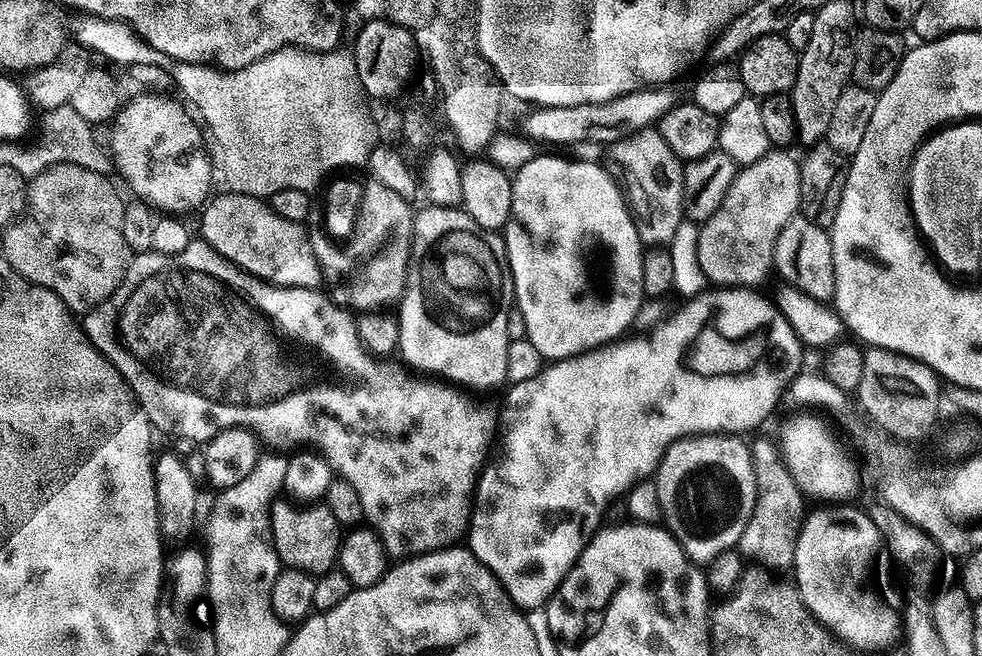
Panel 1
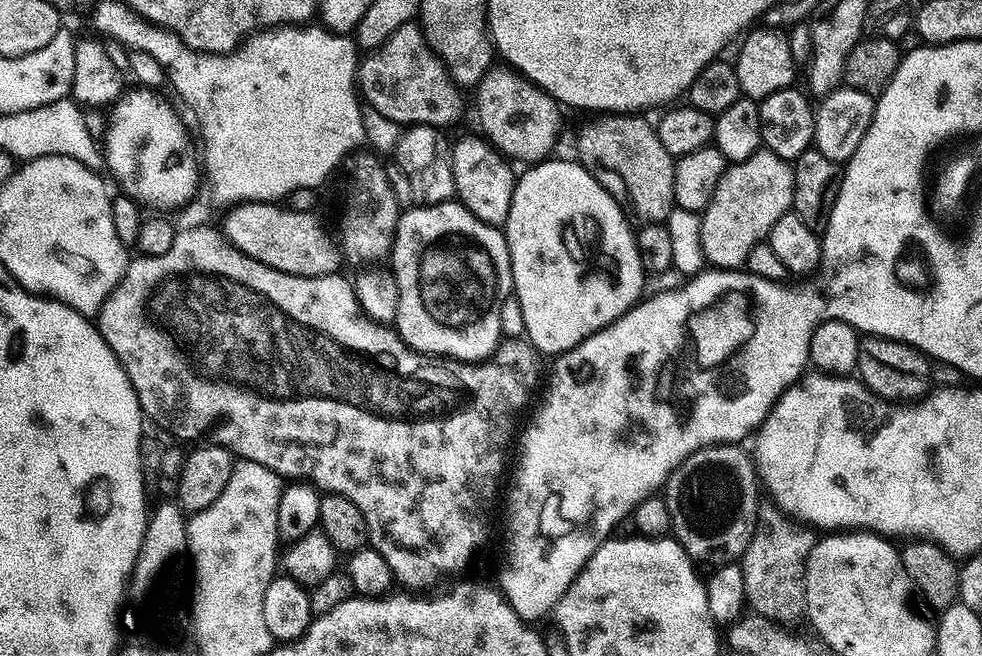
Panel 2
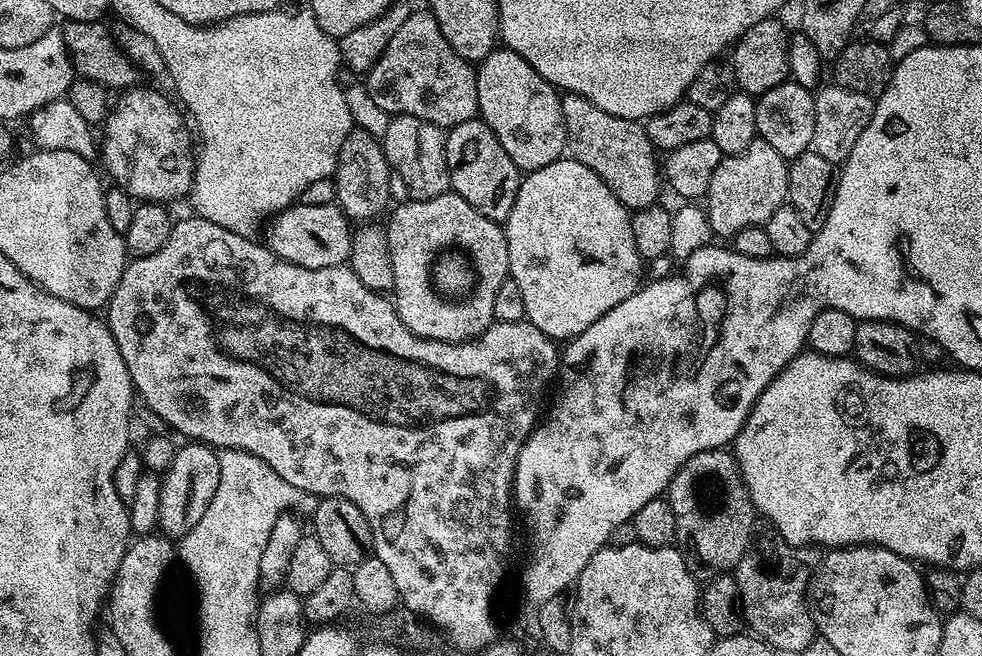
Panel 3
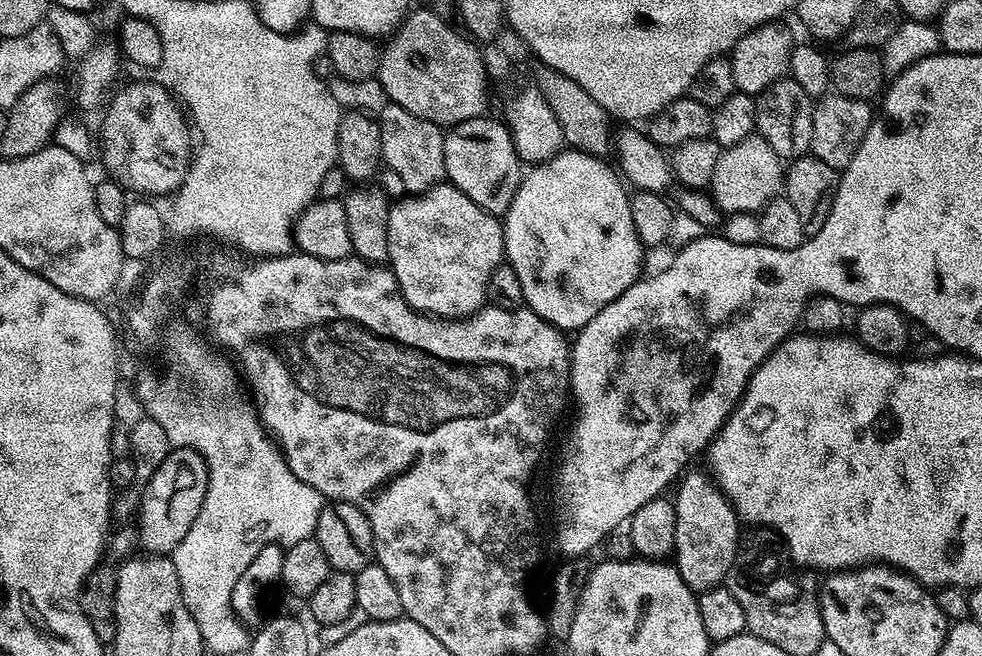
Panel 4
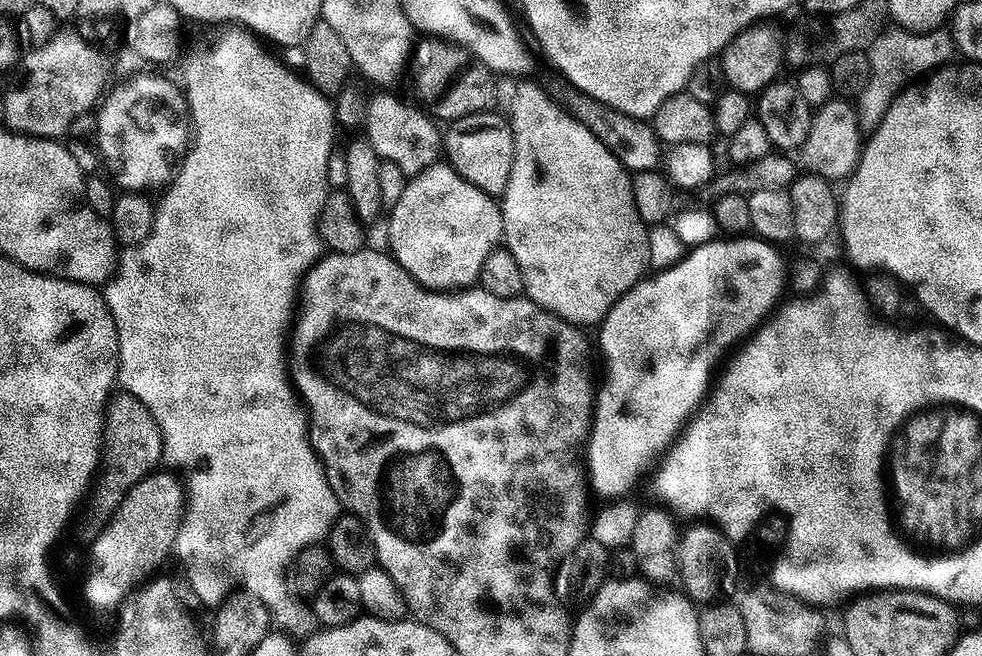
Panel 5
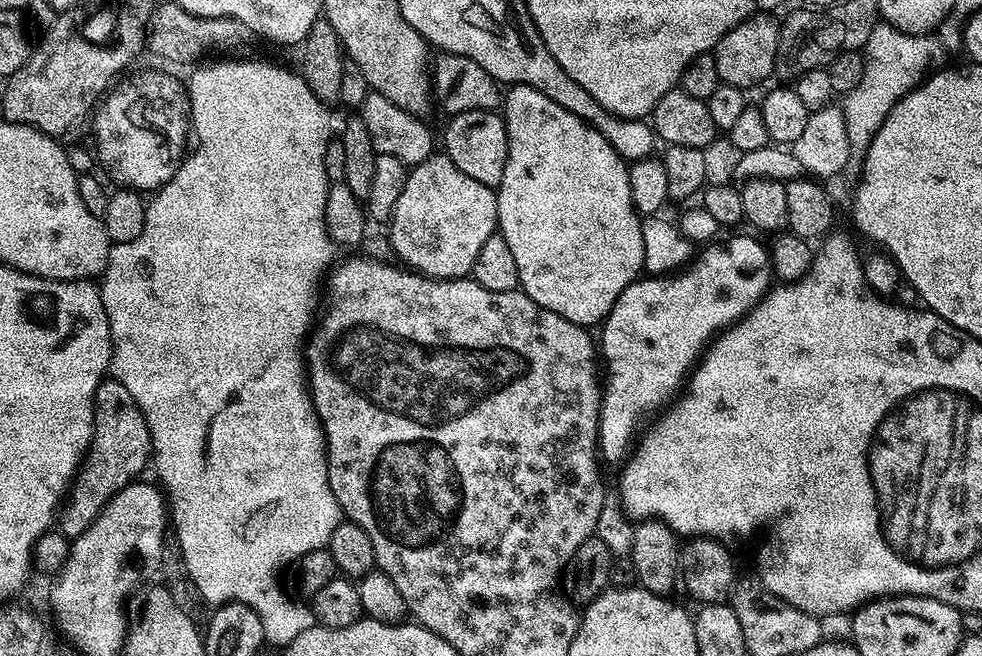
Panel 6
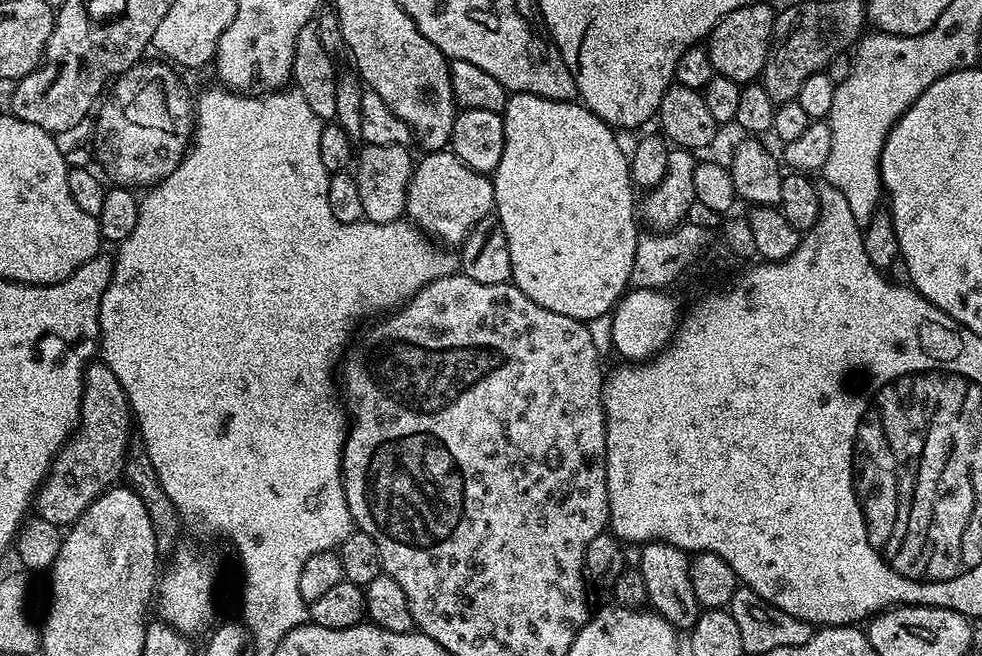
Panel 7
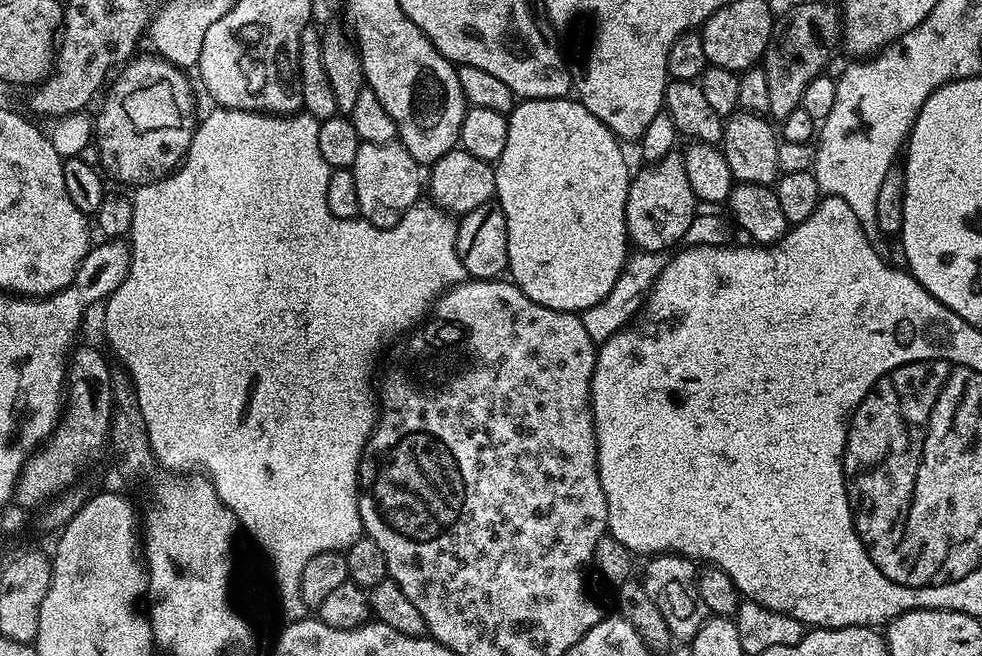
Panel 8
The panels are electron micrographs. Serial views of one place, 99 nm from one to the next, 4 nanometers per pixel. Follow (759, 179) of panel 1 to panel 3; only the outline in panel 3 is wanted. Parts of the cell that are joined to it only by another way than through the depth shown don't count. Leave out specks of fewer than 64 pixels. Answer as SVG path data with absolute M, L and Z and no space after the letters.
M759 138L750 142L750 146L746 146L746 150L742 150L742 154L725 156L720 160L718 170L714 170L714 178L710 178L710 190L706 197L706 211L713 237L734 238L742 230L759 228L764 225L770 218L770 214L774 214L774 210L781 208L787 201L788 166L789 161L784 160L782 154L778 154L778 150L774 150L774 146L770 146L770 142Z

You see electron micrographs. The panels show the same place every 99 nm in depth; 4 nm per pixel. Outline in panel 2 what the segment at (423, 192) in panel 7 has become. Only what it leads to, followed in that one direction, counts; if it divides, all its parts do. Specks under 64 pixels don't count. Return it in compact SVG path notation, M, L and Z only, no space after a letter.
M455 199L447 200L442 204L421 204L403 209L398 218L396 236L393 239L391 262L390 271L398 282L398 314L394 321L394 328L395 331L400 333L400 337L404 339L404 343L409 348L413 348L416 352L423 352L425 357L428 358L447 358L449 360L459 360L465 364L479 364L495 357L501 347L500 340L502 341L500 330L502 326L502 318L500 317L502 302L506 302L506 298L513 295L514 292L512 263L508 253L508 238L497 225L487 224L478 218L474 218L474 214L470 214L470 210L466 210L466 206Z

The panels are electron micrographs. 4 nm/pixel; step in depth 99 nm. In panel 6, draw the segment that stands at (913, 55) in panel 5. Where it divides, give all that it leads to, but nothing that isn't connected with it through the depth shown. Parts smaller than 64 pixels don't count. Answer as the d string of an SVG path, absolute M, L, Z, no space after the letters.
M877 22L874 30L870 34L868 41L864 43L862 55L864 57L864 69L862 70L862 80L854 90L843 93L842 111L844 113L844 122L846 124L846 138L849 139L851 151L856 154L867 152L870 142L878 134L878 130L886 122L890 110L908 92L923 84L926 77L937 71L945 63L948 56L948 48L944 45L944 40L940 34L925 34L923 36L911 36L905 32L898 32L894 25L887 22Z

